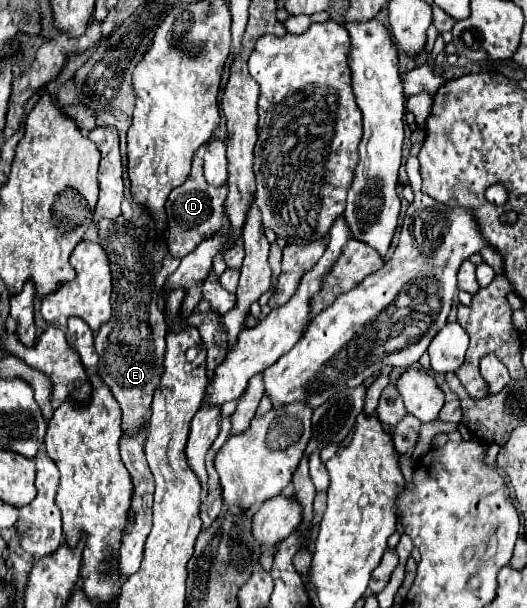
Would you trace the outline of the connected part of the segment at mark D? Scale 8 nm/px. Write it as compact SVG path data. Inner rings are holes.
M194 156L190 177L176 187L166 201L166 221L168 221L168 249L172 257L186 257L198 247L204 239L214 235L218 229L226 227L224 199L226 187L212 187L206 183L203 175L203 160Z

